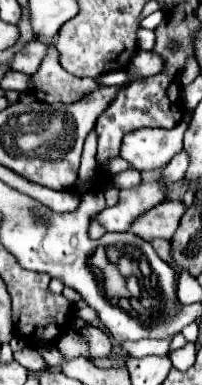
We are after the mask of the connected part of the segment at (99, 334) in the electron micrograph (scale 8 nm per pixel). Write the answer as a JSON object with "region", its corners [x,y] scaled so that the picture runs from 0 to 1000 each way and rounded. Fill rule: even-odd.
{"region":[[[431,847],[431,852],[401,852],[391,857],[411,873],[431,873],[441,883],[441,914],[450,914],[450,930],[520,930],[550,919],[550,904],[559,904],[559,883],[530,862],[510,862],[500,852],[480,847]]]}

